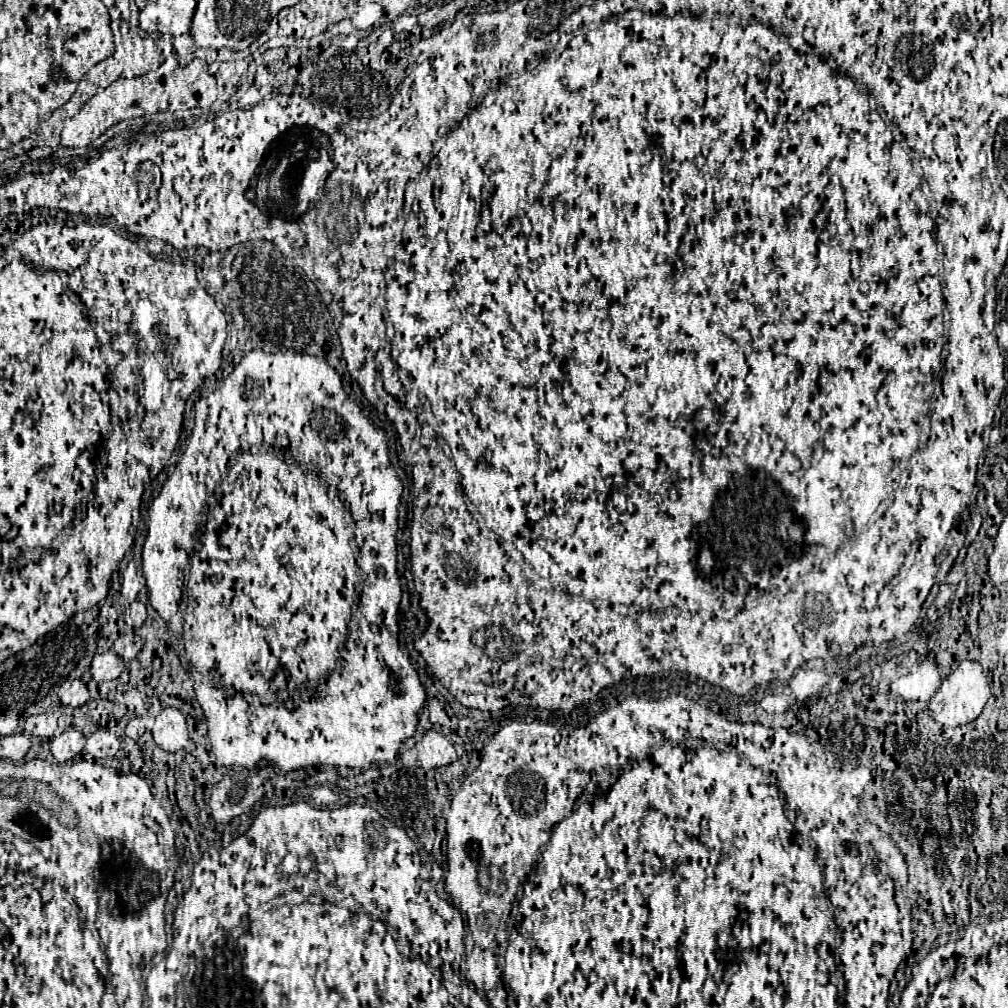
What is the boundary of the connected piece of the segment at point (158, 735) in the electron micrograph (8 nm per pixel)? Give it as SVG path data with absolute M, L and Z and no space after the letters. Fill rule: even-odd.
M163 708L155 718L151 736L155 744L167 752L177 752L185 748L189 740L189 732L183 714L177 708Z

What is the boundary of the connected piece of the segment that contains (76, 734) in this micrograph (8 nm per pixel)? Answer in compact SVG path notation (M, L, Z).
M75 728L65 730L65 732L57 734L57 736L53 736L51 754L59 764L69 762L75 754L79 754L83 750L83 742L85 742L85 738L83 738L83 734L79 730L75 730Z

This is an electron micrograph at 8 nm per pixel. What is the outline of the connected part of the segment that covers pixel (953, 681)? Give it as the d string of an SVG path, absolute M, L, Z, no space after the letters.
M961 662L949 676L943 678L937 694L931 698L929 702L929 708L933 712L933 718L943 724L945 728L955 728L955 726L963 726L963 724L969 724L973 722L983 706L987 704L987 700L993 696L993 690L991 690L991 684L983 672L983 668L977 664L977 662Z

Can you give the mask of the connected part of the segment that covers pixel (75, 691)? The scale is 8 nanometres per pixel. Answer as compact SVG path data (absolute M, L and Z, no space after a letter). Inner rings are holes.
M67 678L57 686L57 696L65 706L81 706L89 700L89 690L79 678Z

